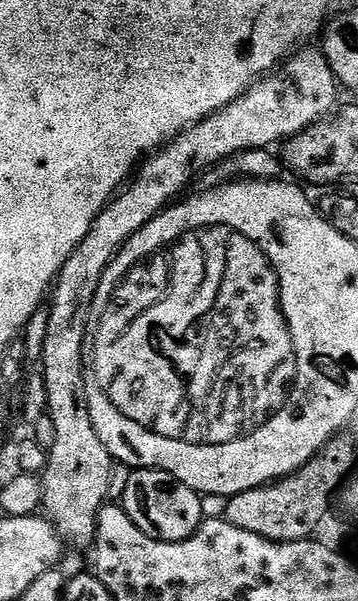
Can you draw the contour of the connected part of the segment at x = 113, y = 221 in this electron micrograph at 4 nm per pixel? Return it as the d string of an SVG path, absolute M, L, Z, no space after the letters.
M307 47L299 48L297 52L295 52L293 56L291 56L289 60L287 60L285 64L283 64L281 68L279 68L277 72L273 74L272 79L263 79L254 82L254 84L251 85L249 89L247 89L246 94L244 94L243 97L236 98L236 100L234 100L233 103L228 107L224 107L220 112L212 114L211 117L206 118L206 120L201 121L200 123L196 123L191 127L191 129L184 130L184 132L181 133L179 137L175 137L174 140L169 141L168 144L162 146L161 149L149 154L149 156L147 156L145 160L139 164L129 184L127 184L125 188L123 188L121 192L119 192L117 196L111 200L110 204L102 208L100 215L96 220L94 220L94 225L88 231L88 235L84 235L84 239L76 247L76 251L72 251L72 255L68 259L68 263L64 263L64 267L60 271L58 280L54 283L52 296L48 301L50 318L48 319L48 333L44 338L44 347L40 362L40 374L44 379L44 383L47 385L46 411L48 416L52 419L52 427L56 427L56 439L52 443L50 450L48 450L46 467L40 474L40 480L42 482L42 509L44 510L45 516L54 524L54 529L58 532L59 537L61 537L63 546L70 547L70 545L75 545L75 547L78 549L84 548L85 545L86 548L93 546L94 538L98 532L98 513L101 511L103 505L107 504L108 500L106 497L108 495L109 475L111 474L115 465L115 460L110 456L108 447L104 447L104 443L100 443L98 427L94 417L90 413L90 405L88 404L88 400L86 401L86 381L88 385L88 369L84 364L84 354L88 349L88 322L91 320L90 304L94 302L94 296L100 287L100 279L104 275L104 271L112 263L114 256L118 254L118 252L120 252L124 247L124 243L128 243L128 239L132 239L132 235L136 235L136 231L140 231L140 227L144 227L156 215L160 215L162 210L167 208L171 202L173 202L175 199L181 198L183 194L187 192L187 190L185 191L186 184L188 184L194 176L195 180L199 174L209 169L210 166L218 165L224 159L234 157L236 154L243 153L249 149L270 149L271 147L274 147L274 144L277 146L279 143L285 143L289 141L290 138L295 137L296 134L302 133L305 129L308 128L309 125L315 125L317 121L324 121L327 117L331 116L331 114L335 112L336 106L334 106L334 104L336 104L338 101L338 93L340 94L340 86L338 84L338 80L334 78L334 72L332 71L330 64L326 61L326 56L324 56L324 54L321 53L317 48L306 48Z

